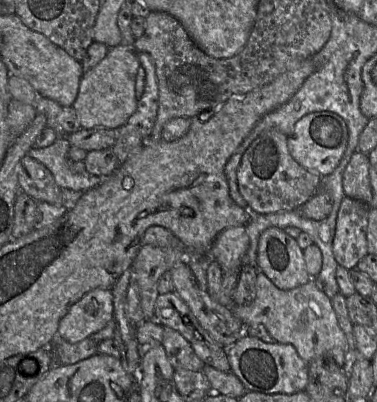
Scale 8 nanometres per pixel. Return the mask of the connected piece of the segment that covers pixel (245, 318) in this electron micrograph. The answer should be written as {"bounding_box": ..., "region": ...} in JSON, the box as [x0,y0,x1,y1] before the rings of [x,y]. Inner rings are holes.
{"bounding_box":[229,268,348,366],"region":[[[258,268],[253,301],[248,305],[233,303],[229,308],[245,327],[251,324],[264,325],[276,342],[293,345],[299,356],[308,363],[318,356],[329,355],[339,366],[345,364],[348,344],[338,324],[332,299],[318,288],[312,277],[306,284],[282,290]]]}

